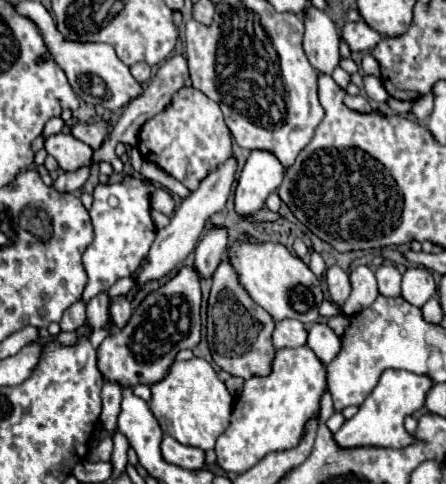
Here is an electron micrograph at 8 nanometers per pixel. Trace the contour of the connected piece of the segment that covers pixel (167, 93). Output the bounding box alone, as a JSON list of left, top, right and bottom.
[93,56,189,176]

